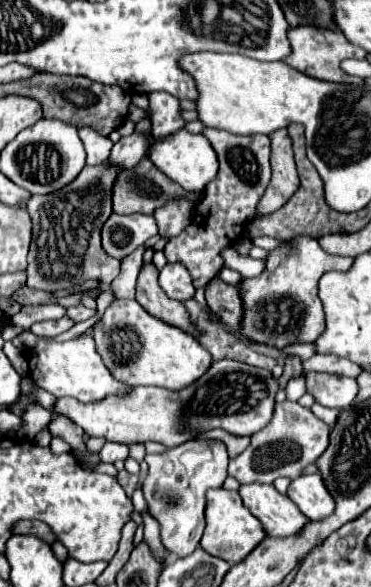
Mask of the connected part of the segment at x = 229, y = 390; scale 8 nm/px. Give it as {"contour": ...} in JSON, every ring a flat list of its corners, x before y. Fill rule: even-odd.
{"contour":[[220,359,220,361,212,361,212,365,202,375,202,379,198,379,198,383,192,383,190,387,184,387,180,391,166,391,162,387,134,387,134,391,126,395,126,399,104,399,102,403,88,403,88,405,78,403,76,399,58,399,56,407,58,413,70,417,90,437,104,437,106,441,116,441,126,445,158,441,166,447,176,447,188,439,194,439,198,433,216,427,222,427,232,435,252,435,260,431,272,419,276,405,274,397,278,389,280,389,278,379,270,371,232,359]]}

